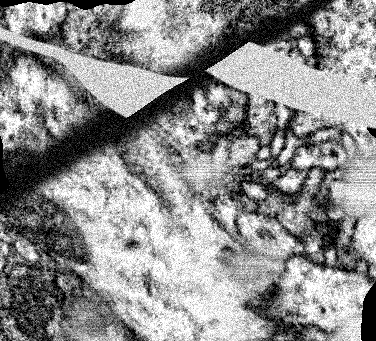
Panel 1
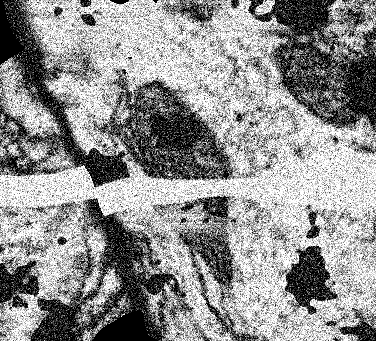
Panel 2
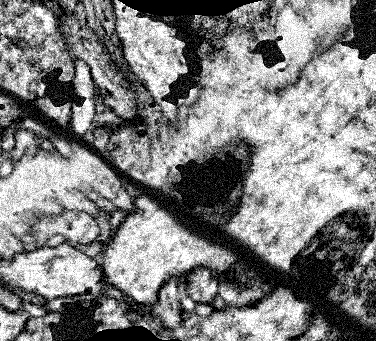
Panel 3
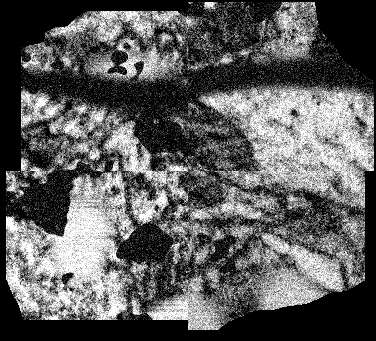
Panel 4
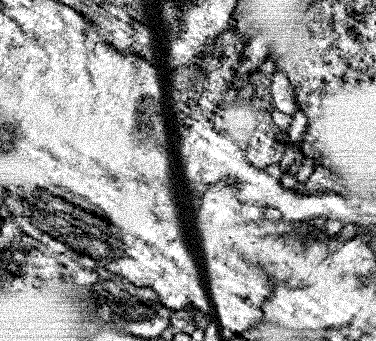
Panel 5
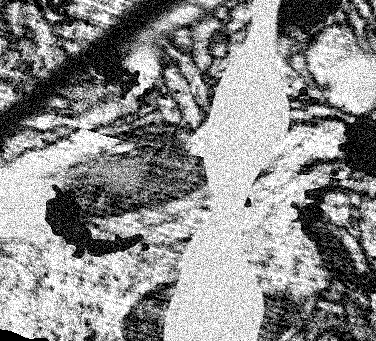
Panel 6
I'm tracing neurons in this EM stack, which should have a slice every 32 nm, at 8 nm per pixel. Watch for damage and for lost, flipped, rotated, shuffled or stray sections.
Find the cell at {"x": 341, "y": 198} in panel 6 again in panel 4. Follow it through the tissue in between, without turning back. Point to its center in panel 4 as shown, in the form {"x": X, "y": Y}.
{"x": 174, "y": 63}

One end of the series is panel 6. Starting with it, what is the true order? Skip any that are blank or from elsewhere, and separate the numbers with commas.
6, 3, 2, 5, 4, 1

